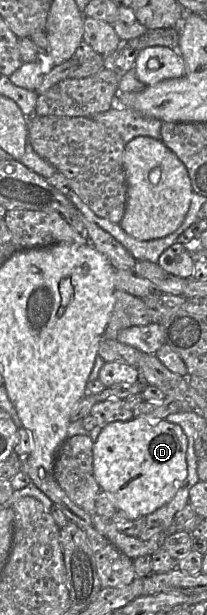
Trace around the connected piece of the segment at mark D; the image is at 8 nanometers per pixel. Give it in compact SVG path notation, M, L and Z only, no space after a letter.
M134 417L105 426L93 445L93 473L118 511L135 520L152 514L177 494L187 479L188 439L177 424L156 417Z

